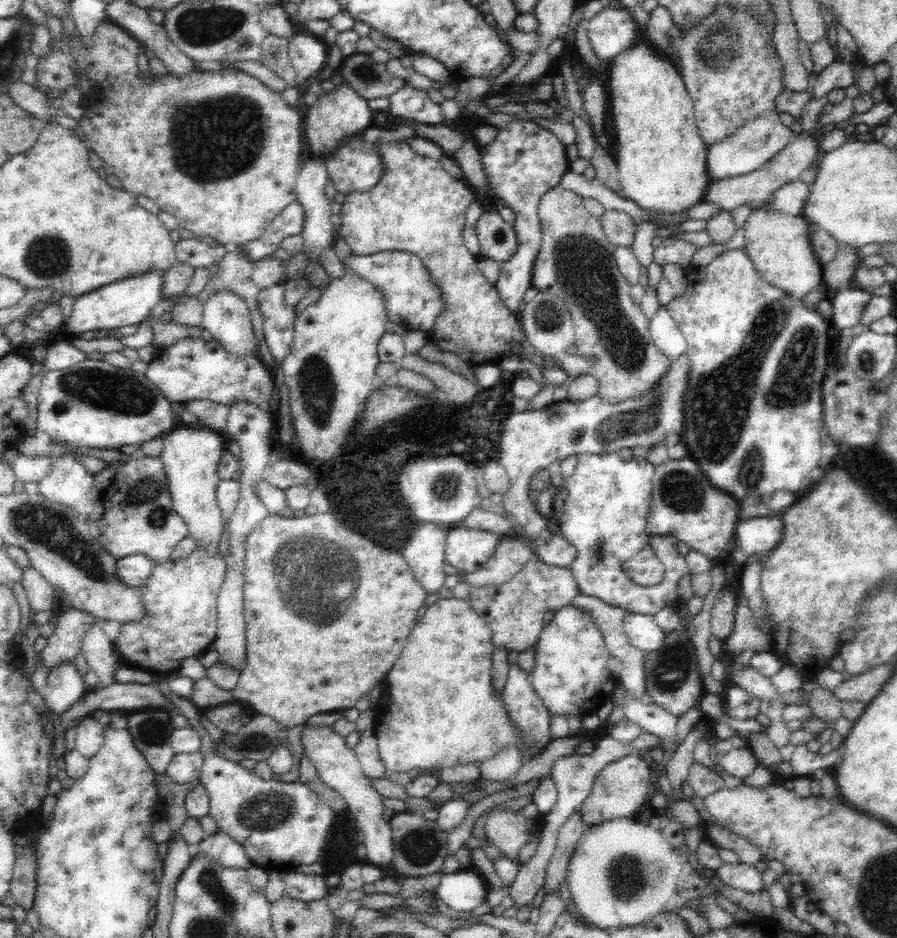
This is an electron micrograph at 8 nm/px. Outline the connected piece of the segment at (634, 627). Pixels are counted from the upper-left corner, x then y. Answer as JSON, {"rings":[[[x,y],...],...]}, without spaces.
{"rings":[[[629,611],[622,622],[622,629],[629,638],[630,644],[645,653],[660,650],[667,634],[658,626],[653,615]]]}

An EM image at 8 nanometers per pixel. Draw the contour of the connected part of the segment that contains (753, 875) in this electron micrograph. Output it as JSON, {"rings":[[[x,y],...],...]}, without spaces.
{"rings":[[[742,862],[738,864],[723,863],[714,871],[722,883],[732,890],[742,889],[746,892],[758,892],[766,887],[762,882],[762,875],[754,865],[748,866]]]}

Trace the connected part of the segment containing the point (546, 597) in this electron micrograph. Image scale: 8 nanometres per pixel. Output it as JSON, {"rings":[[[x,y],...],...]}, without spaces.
{"rings":[[[535,557],[526,562],[524,568],[504,584],[469,587],[468,603],[490,625],[494,646],[504,647],[508,652],[516,650],[519,653],[532,648],[538,642],[538,634],[544,626],[544,614],[548,610],[556,611],[570,605],[579,592],[569,567],[560,568],[544,564]]]}

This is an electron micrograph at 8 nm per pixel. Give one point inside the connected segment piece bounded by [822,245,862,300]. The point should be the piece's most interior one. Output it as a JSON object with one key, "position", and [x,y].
{"position":[840,270]}

